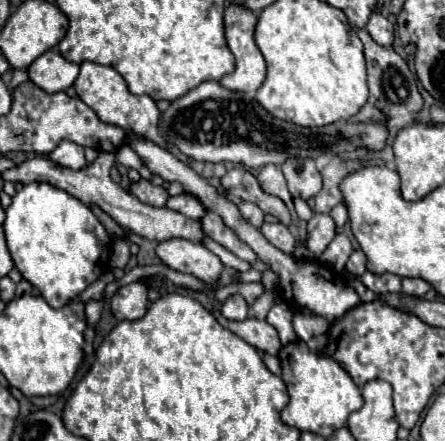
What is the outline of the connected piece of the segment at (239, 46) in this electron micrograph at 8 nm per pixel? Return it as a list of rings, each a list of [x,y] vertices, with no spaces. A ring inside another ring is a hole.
[[[231,3],[225,9],[225,37],[227,37],[227,45],[231,49],[231,53],[235,55],[237,63],[235,63],[235,71],[225,75],[219,83],[225,89],[231,91],[257,91],[261,87],[261,83],[265,81],[265,59],[259,51],[259,47],[255,45],[255,25],[257,25],[257,15],[247,9],[241,3]]]

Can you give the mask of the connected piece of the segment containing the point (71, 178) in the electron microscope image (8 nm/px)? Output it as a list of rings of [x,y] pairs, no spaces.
[[[101,151],[99,157],[95,159],[95,163],[87,165],[85,169],[79,169],[79,171],[71,171],[67,167],[61,167],[61,165],[55,165],[51,163],[51,159],[45,159],[45,157],[31,157],[27,161],[23,161],[21,165],[13,167],[13,169],[5,169],[1,171],[1,177],[5,181],[11,181],[11,183],[33,183],[33,181],[45,181],[45,183],[51,183],[63,191],[67,191],[69,195],[77,197],[79,201],[83,201],[85,205],[99,205],[107,215],[111,215],[121,227],[125,229],[131,229],[133,233],[145,237],[145,239],[155,239],[155,241],[165,241],[165,239],[173,239],[173,237],[181,237],[181,239],[187,239],[187,241],[193,241],[193,243],[201,243],[205,233],[201,229],[201,221],[195,221],[195,219],[189,219],[177,211],[171,211],[167,207],[151,207],[151,205],[145,205],[141,203],[139,199],[135,199],[129,191],[125,191],[121,185],[117,185],[115,181],[111,181],[109,177],[109,169],[115,165],[115,153],[105,153]]]

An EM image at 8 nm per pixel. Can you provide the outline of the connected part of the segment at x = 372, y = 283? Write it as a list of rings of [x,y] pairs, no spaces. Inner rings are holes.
[[[365,271],[365,275],[361,277],[362,283],[375,291],[375,293],[391,293],[391,291],[401,291],[401,277],[393,275],[393,273],[371,273],[371,271]]]

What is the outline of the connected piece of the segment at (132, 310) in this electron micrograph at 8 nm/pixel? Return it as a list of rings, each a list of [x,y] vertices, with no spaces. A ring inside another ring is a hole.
[[[141,281],[129,283],[125,287],[121,287],[113,299],[111,299],[111,313],[117,319],[141,319],[147,311],[149,299],[147,299],[147,285]]]

